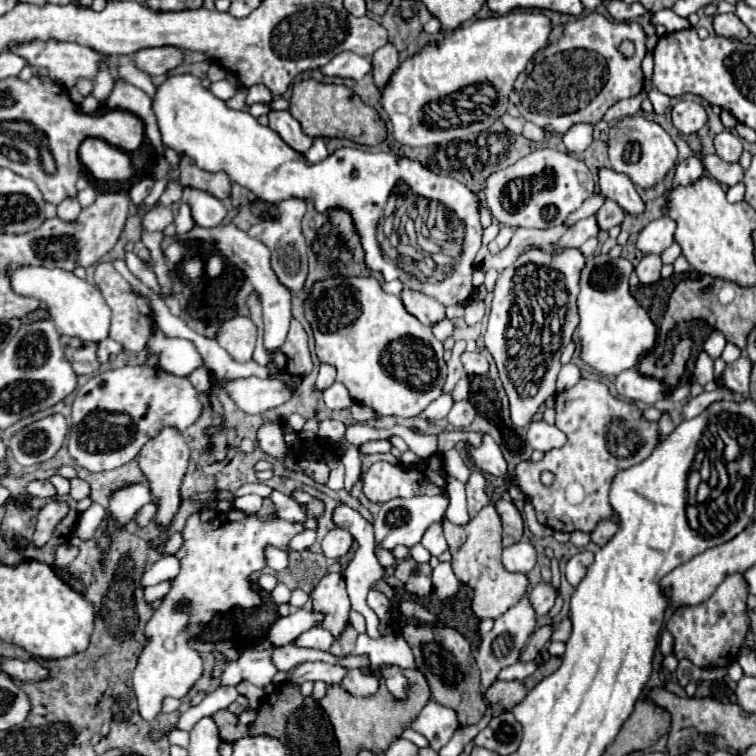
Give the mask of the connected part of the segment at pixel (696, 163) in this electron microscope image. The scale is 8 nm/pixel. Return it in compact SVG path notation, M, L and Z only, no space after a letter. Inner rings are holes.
M698 155L678 163L676 167L676 175L674 175L674 185L688 185L692 181L696 181L698 177L704 175L704 165L702 159Z

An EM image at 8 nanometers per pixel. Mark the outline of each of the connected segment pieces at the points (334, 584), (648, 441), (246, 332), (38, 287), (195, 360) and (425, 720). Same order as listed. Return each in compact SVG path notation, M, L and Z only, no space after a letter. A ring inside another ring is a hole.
M332 571L324 575L312 591L312 603L316 611L326 613L326 619L320 627L326 627L328 631L332 631L334 637L338 637L348 623L350 611L350 599L346 595L346 583L342 573Z
M580 379L572 389L556 395L556 427L566 433L568 441L560 449L552 449L542 461L524 461L516 467L516 485L532 497L536 517L542 525L554 531L586 531L590 533L598 521L618 521L610 509L608 493L610 481L618 469L630 469L638 461L646 461L658 445L658 423L644 419L642 411L628 401L610 395L608 387L600 381ZM542 471L554 473L554 483L544 487L540 483Z
M235 315L220 327L216 341L234 361L250 361L256 347L256 333L258 329L250 317Z
M20 267L10 271L10 277L12 277L12 289L18 295L36 297L38 301L48 305L48 313L60 335L78 337L82 341L92 341L92 343L108 339L110 307L106 305L98 287L90 285L84 279L78 279L70 271L46 269L46 267Z
M156 323L152 325L146 349L158 357L160 369L166 369L168 373L174 373L178 377L188 377L198 367L204 367L204 361L192 341L166 337Z
M430 701L422 709L422 713L418 713L418 717L410 723L410 727L414 731L422 733L434 751L440 751L452 739L454 731L460 727L460 723L452 709Z

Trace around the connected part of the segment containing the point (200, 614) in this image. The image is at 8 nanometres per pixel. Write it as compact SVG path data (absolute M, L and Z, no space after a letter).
M238 509L218 513L212 521L202 523L198 513L190 515L184 527L184 545L176 553L180 559L180 573L172 581L170 593L164 597L156 613L146 625L150 637L144 647L138 667L134 669L132 683L138 699L142 719L152 721L166 697L186 697L192 685L202 677L200 653L188 647L188 637L198 635L202 627L214 617L214 613L228 611L232 607L258 607L260 595L250 589L248 577L266 567L264 547L276 545L288 551L288 541L304 527L282 519L258 521L256 515L246 515Z

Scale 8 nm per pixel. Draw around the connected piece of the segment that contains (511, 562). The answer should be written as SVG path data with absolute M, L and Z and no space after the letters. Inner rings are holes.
M528 541L514 543L504 549L502 563L508 571L514 573L528 573L536 565L536 549Z

